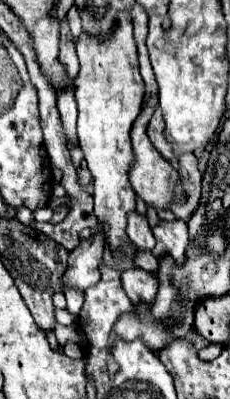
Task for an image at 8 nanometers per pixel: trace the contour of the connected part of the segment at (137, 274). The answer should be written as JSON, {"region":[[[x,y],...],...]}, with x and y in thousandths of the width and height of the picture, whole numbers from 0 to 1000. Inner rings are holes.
{"region":[[[604,672],[543,677],[526,687],[526,712],[535,712],[535,727],[578,762],[657,757],[674,747],[674,732],[683,732],[683,697],[657,682],[630,682]]]}

